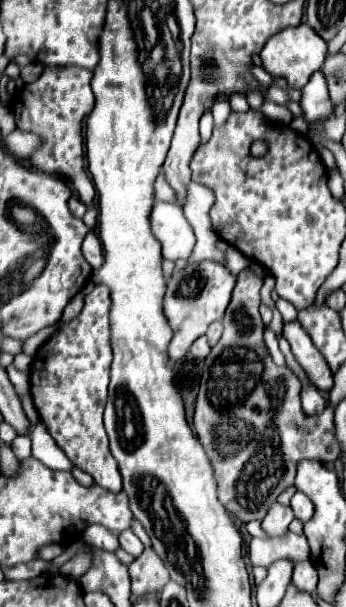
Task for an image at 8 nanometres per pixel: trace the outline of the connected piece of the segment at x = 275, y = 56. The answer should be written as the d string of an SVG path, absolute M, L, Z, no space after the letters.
M301 23L297 27L287 27L279 35L273 35L259 55L261 55L263 69L273 79L281 77L281 79L287 81L289 87L303 89L307 85L311 73L321 69L321 65L325 61L325 55L327 55L327 43L319 35L315 35L315 31L307 23Z

